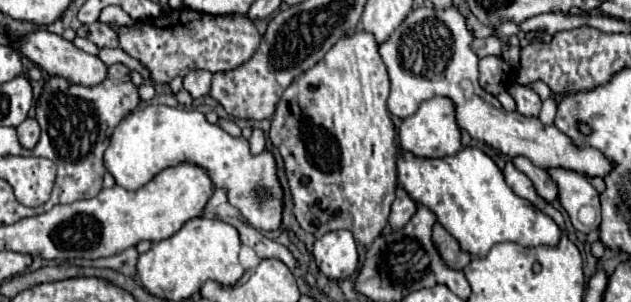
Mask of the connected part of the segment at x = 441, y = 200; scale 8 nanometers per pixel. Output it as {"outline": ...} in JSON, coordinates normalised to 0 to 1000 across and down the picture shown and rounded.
{"outline":[[[732,487],[723,513],[672,533],[640,500],[631,513],[628,540],[631,606],[637,626],[643,626],[659,672],[678,685],[704,758],[729,798],[729,818],[748,844],[767,851],[786,805],[796,798],[846,818],[881,811],[887,791],[884,745],[840,666],[815,646],[780,520],[754,487]]]}

